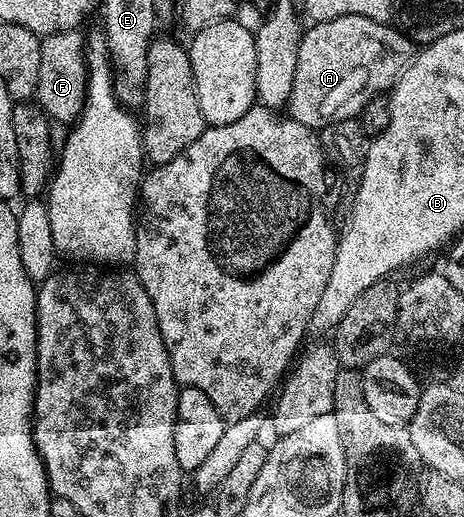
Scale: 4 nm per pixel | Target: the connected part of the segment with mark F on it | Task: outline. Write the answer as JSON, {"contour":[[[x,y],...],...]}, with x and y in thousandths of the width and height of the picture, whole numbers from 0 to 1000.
{"contour":[[[177,56],[103,66],[88,79],[88,141],[80,147],[73,195],[112,236],[157,240],[168,232],[188,184],[188,106]]]}

